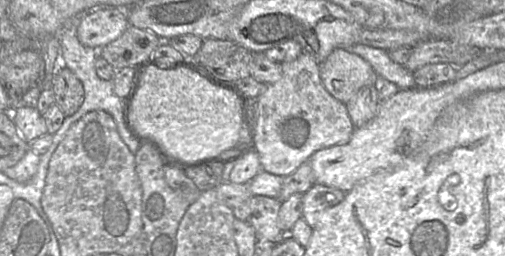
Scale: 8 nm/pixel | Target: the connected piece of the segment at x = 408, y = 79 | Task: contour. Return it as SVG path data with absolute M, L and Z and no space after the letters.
M355 44L344 49L365 59L379 76L379 79L392 82L400 89L416 86L413 72L408 70L403 64L394 62L390 58L388 50L362 44Z

